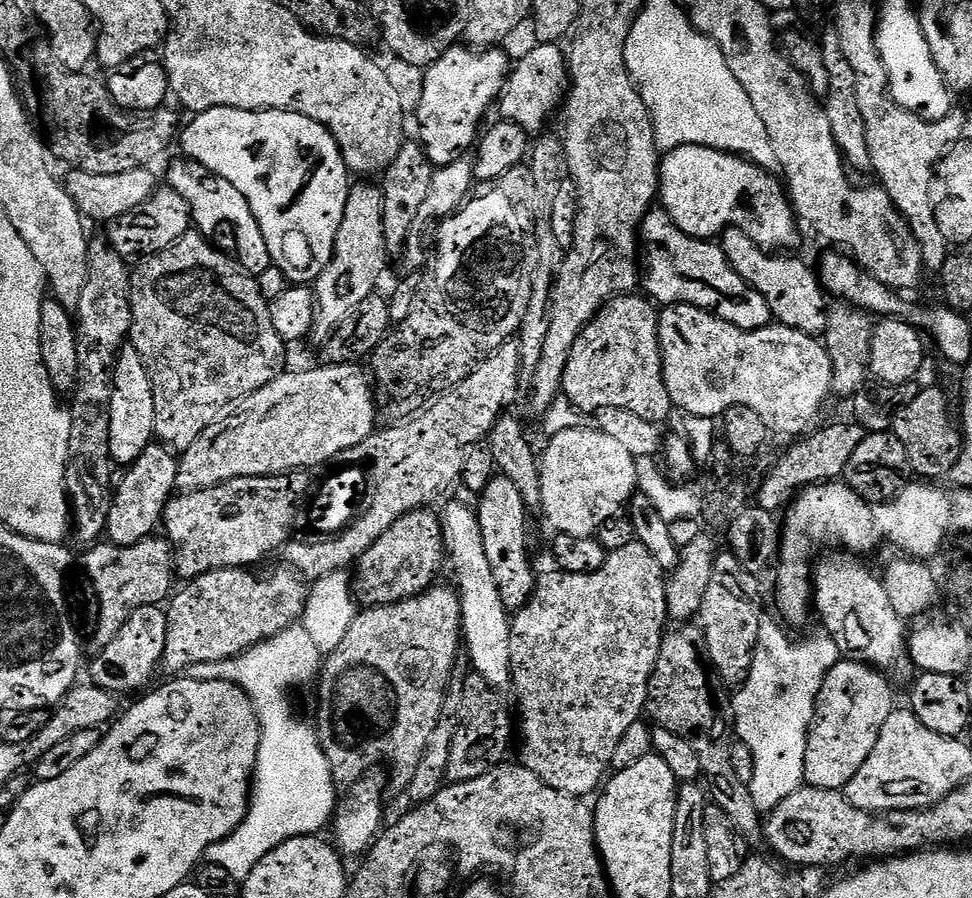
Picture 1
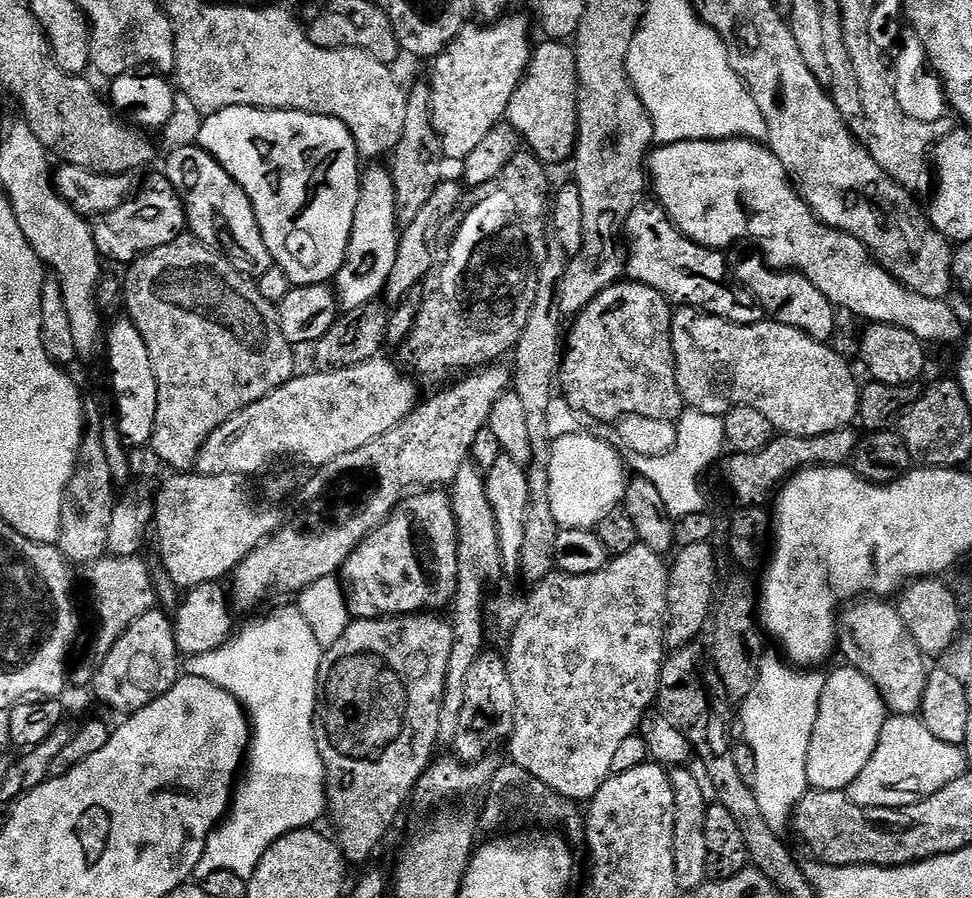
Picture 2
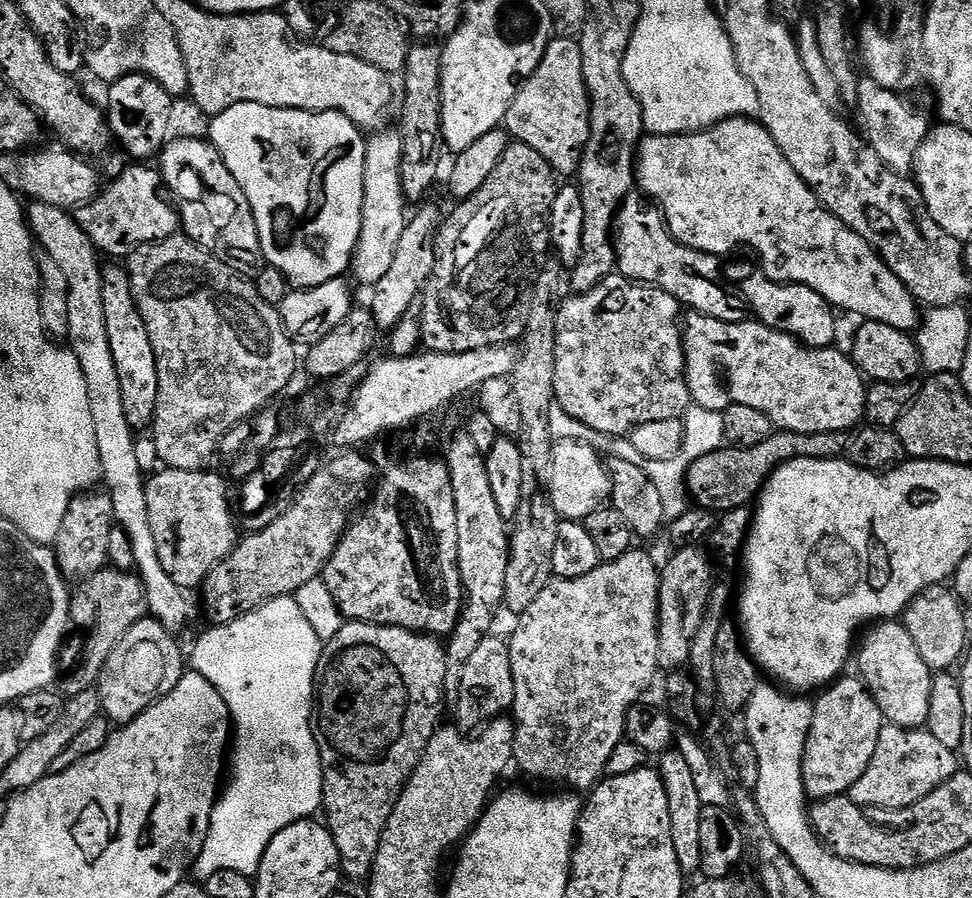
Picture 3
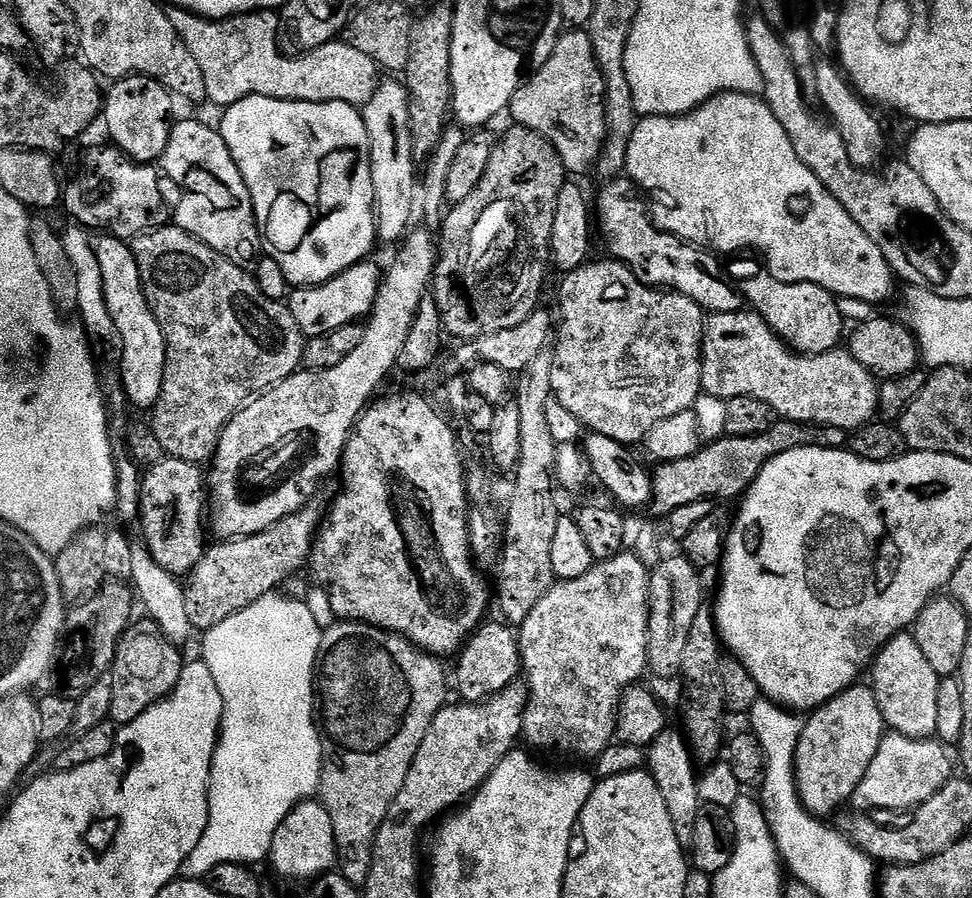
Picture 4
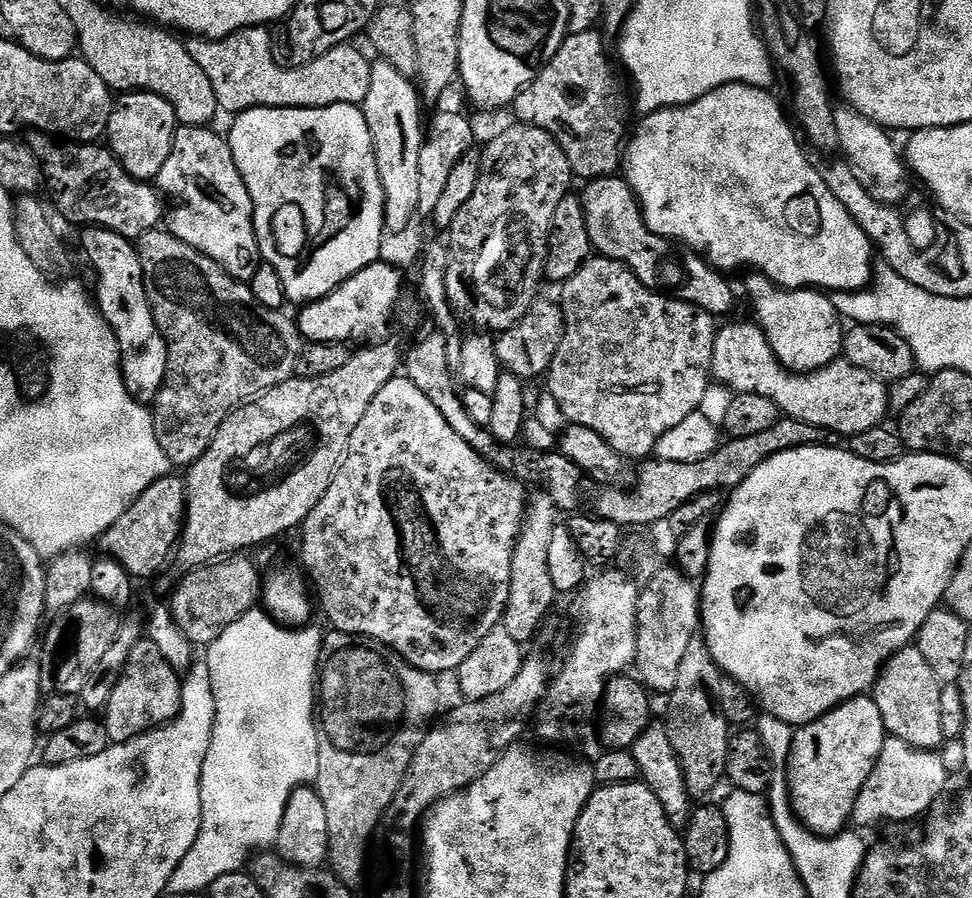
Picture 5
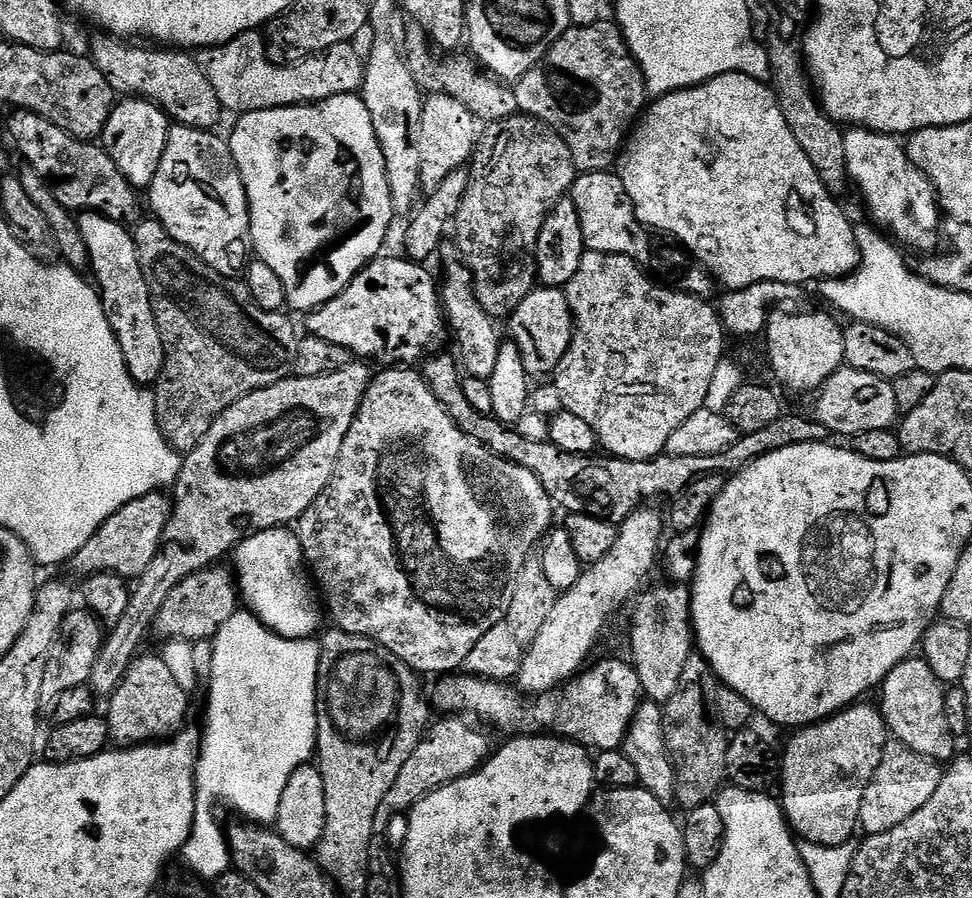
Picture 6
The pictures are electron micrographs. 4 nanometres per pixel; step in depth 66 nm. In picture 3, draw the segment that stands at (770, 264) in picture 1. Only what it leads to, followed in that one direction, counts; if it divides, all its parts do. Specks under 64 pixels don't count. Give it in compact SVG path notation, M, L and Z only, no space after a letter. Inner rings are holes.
M763 274L748 276L739 281L740 292L746 298L751 315L761 324L768 324L799 340L809 348L831 348L836 341L836 316L831 304L827 304L810 286L801 284L779 284L777 280Z

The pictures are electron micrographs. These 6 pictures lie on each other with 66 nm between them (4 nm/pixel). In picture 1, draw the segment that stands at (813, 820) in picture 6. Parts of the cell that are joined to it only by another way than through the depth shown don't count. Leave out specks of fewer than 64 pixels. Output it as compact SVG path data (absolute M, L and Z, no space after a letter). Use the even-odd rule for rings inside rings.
M847 658L826 674L806 746L804 778L811 787L842 790L862 770L882 734L882 726L886 726L886 718L894 711L891 683L885 673L871 664L857 664Z

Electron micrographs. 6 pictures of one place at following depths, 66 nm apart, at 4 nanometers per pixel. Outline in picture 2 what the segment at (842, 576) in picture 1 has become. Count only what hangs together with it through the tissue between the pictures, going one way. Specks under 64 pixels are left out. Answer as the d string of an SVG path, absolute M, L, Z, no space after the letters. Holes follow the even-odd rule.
M860 598L849 603L838 616L838 652L844 655L849 665L856 668L882 694L884 707L889 713L897 716L914 716L921 711L923 706L923 691L926 690L926 682L929 669L924 668L926 657L920 651L920 647L914 642L910 630L906 630L906 622L902 622L899 607L892 608L884 598Z

